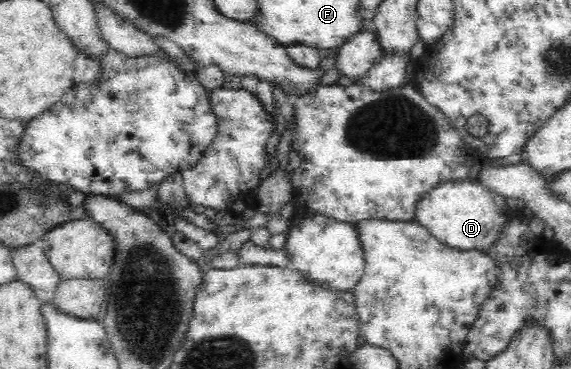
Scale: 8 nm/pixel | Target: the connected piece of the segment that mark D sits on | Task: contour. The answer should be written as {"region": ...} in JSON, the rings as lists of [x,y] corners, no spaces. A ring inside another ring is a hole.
{"region":[[[471,179],[441,181],[415,203],[413,220],[452,249],[486,249],[494,243],[511,202]]]}

